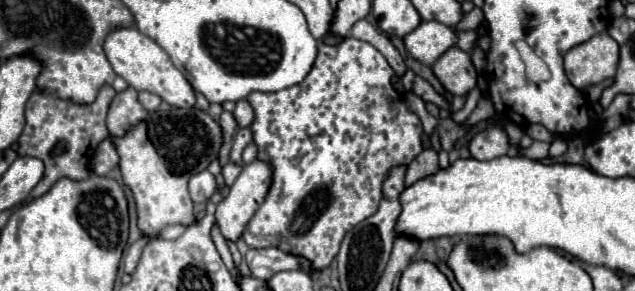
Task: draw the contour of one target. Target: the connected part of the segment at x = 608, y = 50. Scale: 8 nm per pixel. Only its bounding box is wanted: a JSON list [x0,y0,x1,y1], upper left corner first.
[564,33,618,91]

